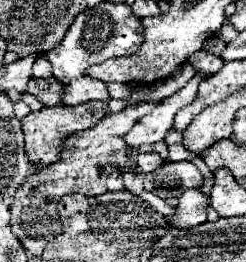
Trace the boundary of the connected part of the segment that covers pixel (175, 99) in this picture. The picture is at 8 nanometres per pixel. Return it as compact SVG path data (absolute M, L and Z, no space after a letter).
M203 74L193 76L185 84L185 88L181 88L173 96L165 98L163 102L159 102L155 110L151 110L139 122L135 122L135 126L131 128L131 132L125 134L127 146L141 146L141 144L153 144L153 142L163 140L165 134L167 134L167 130L173 126L173 118L175 118L177 110L181 110L183 106L187 106L187 104L191 104L195 100L199 82L203 78L205 78Z

